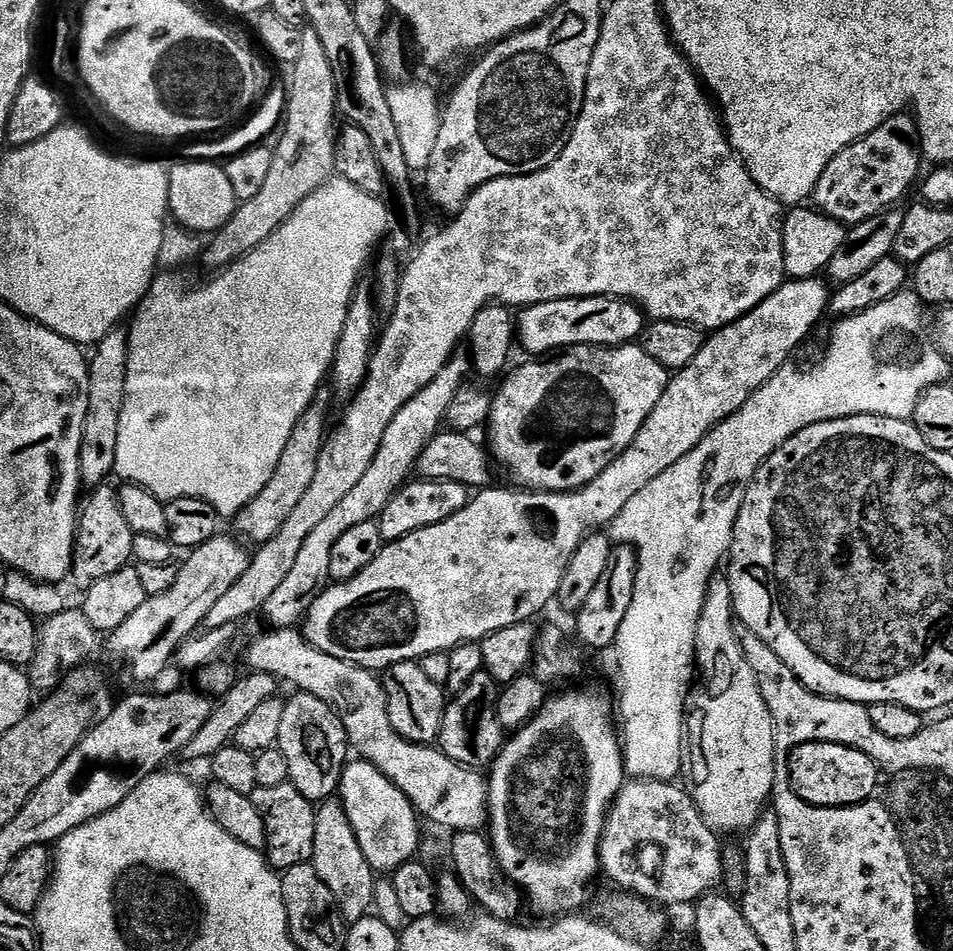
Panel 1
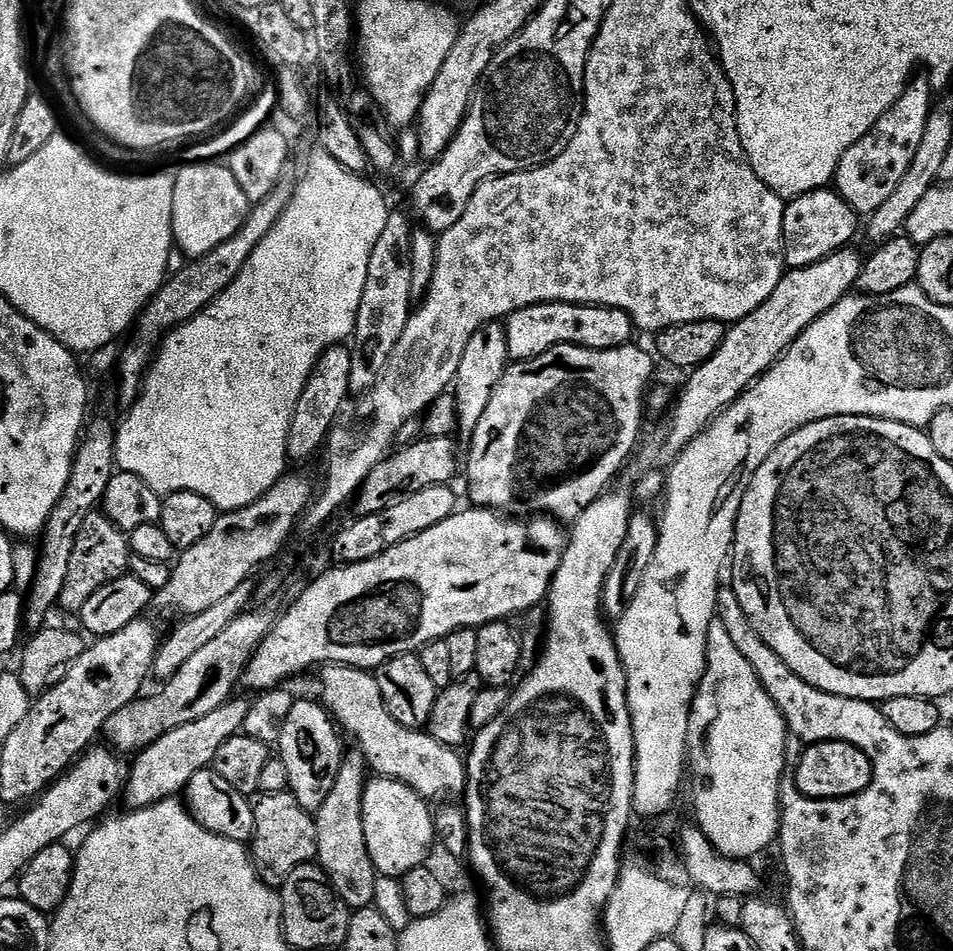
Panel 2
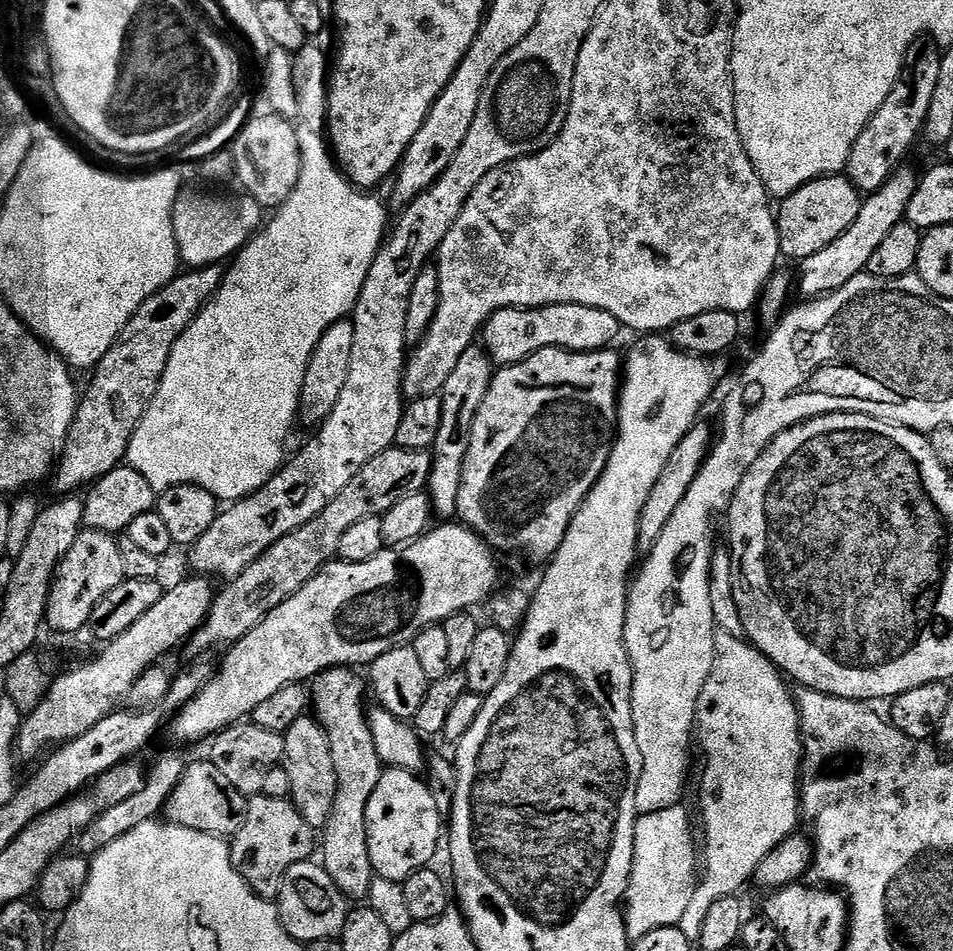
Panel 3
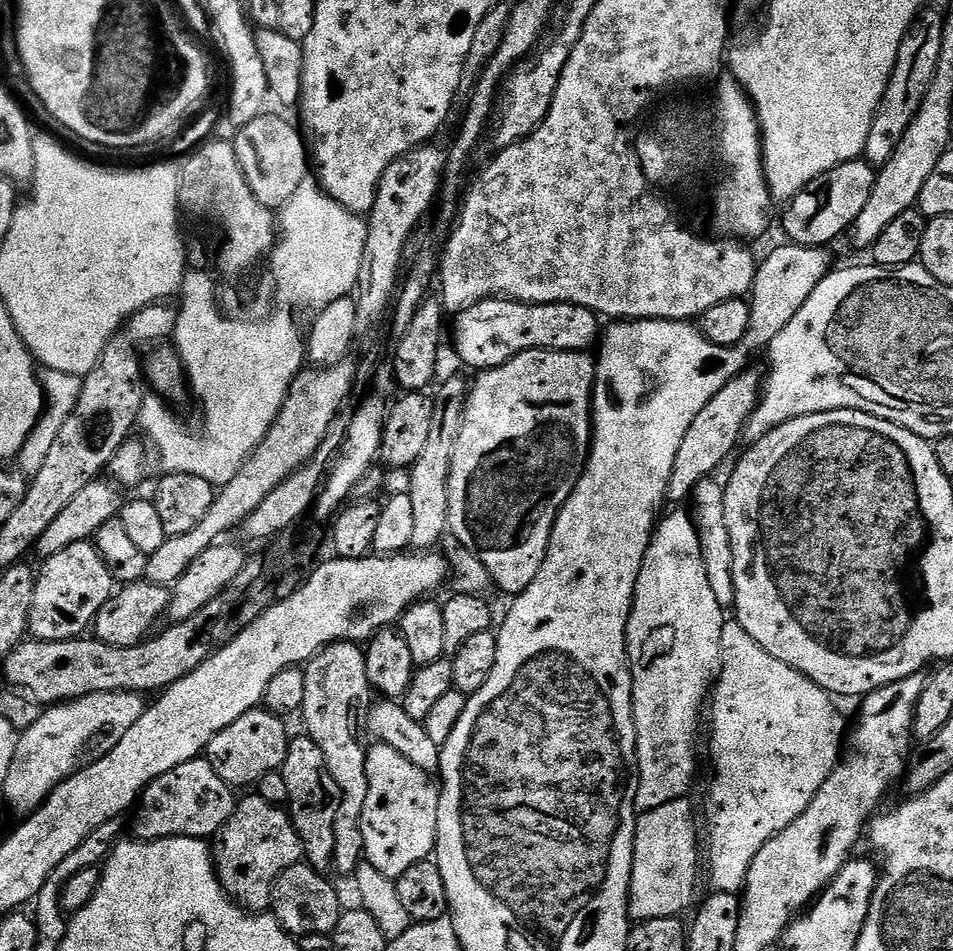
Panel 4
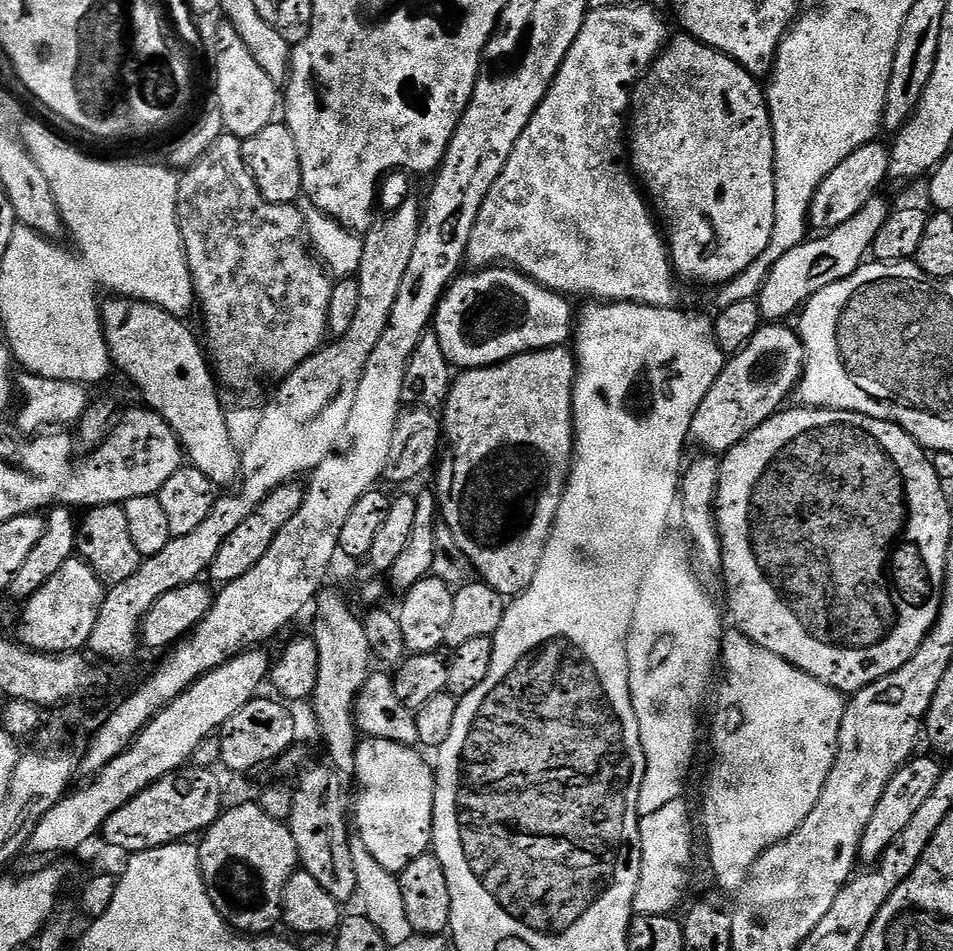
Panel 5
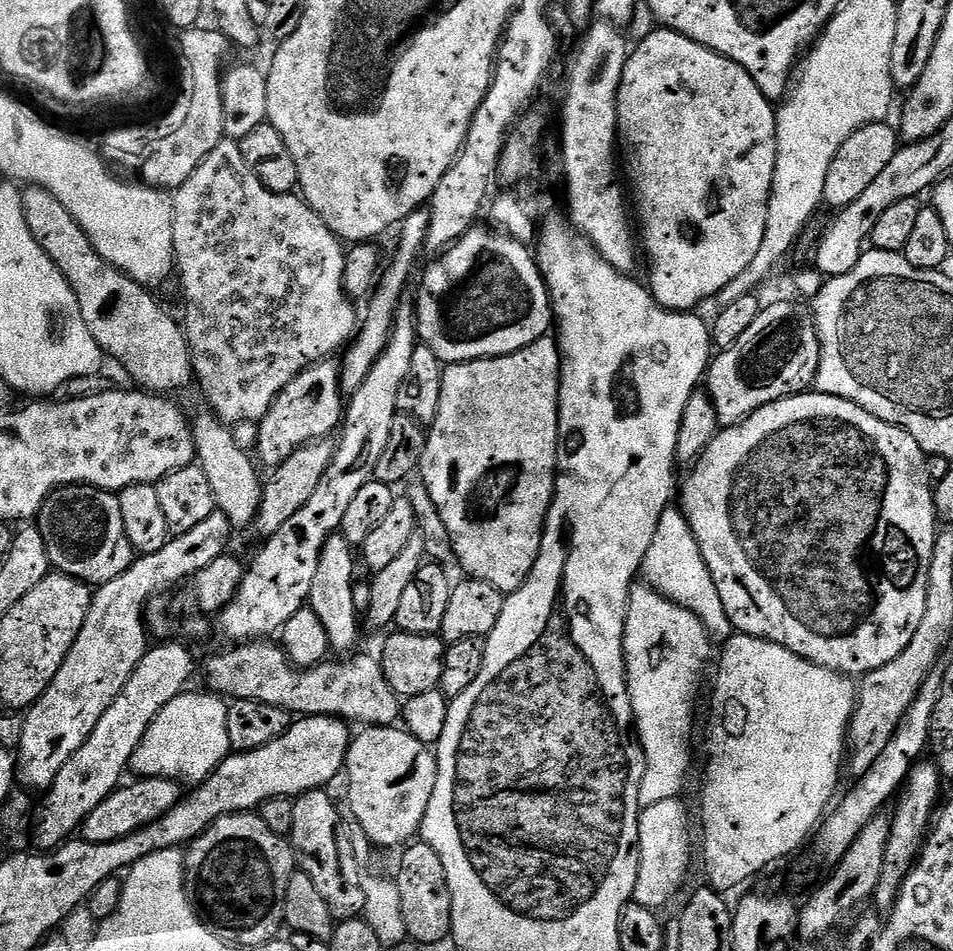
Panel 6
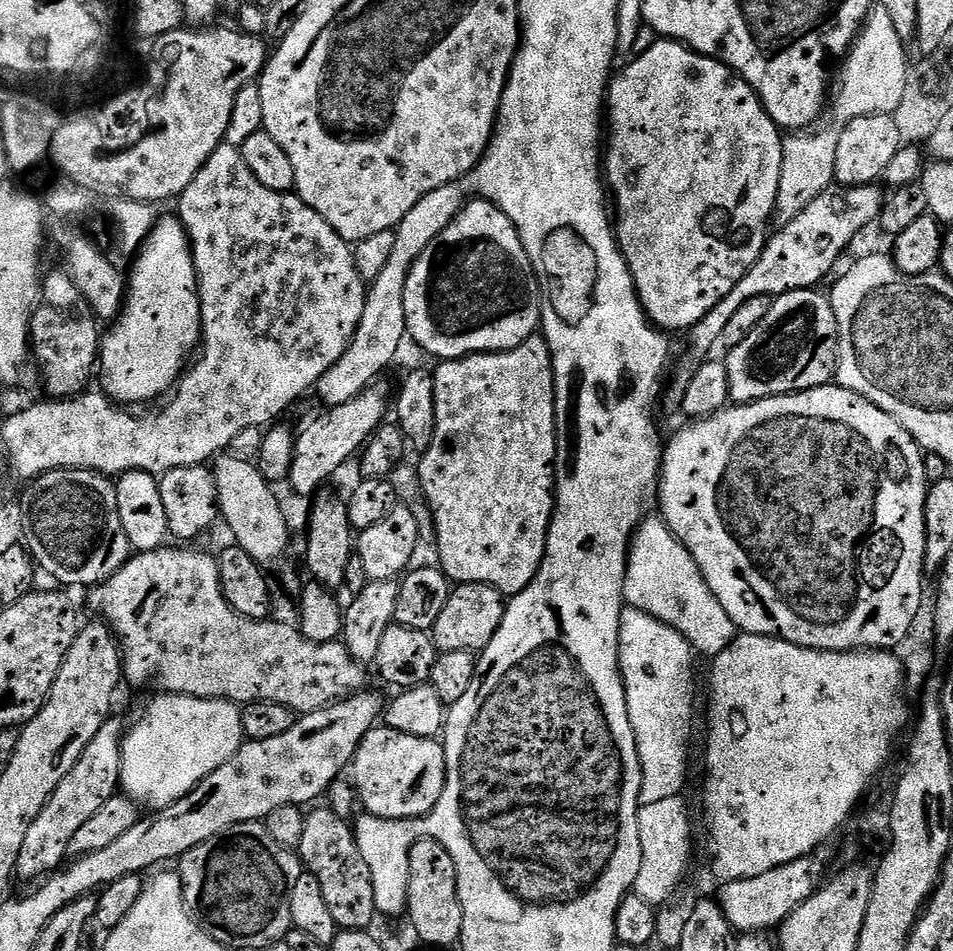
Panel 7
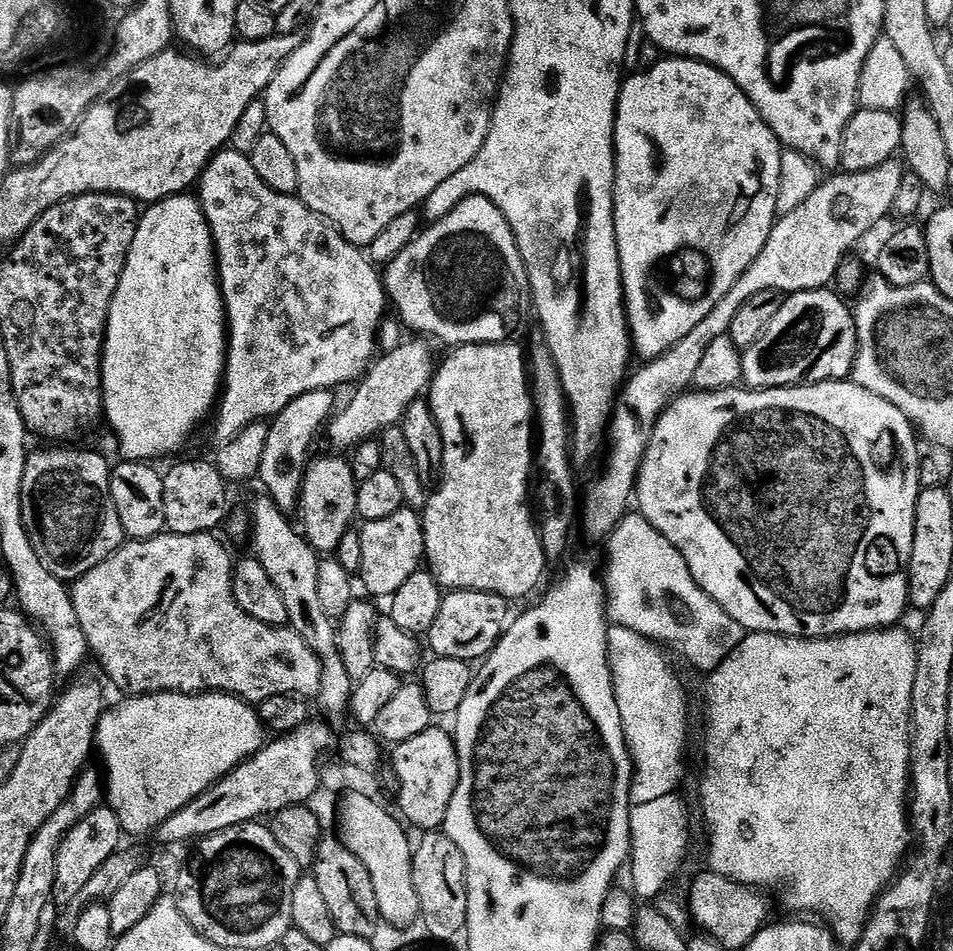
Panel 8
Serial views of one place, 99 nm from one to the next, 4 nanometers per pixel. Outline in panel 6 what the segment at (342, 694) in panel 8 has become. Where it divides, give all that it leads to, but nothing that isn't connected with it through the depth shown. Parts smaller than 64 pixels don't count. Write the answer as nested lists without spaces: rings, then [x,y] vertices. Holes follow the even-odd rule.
[[[208,410],[194,420],[198,463],[210,478],[210,484],[216,494],[217,509],[226,513],[233,529],[240,530],[255,521],[264,498],[265,485],[262,483],[262,476],[260,480],[259,474],[256,473],[257,465],[254,460],[252,465],[247,450],[232,437],[232,432],[233,429],[229,425]]]

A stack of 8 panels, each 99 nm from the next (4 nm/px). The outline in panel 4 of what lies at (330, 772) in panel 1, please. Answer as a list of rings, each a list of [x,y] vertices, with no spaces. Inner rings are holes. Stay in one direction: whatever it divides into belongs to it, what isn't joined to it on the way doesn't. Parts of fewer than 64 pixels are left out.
[[[299,735],[289,739],[282,769],[288,791],[286,811],[292,817],[292,825],[300,845],[304,847],[303,859],[312,865],[315,872],[328,874],[333,871],[334,818],[338,815],[340,791],[338,782],[334,782],[334,778],[330,778],[330,770],[326,770],[326,758],[322,758],[322,750],[318,750],[308,735]]]

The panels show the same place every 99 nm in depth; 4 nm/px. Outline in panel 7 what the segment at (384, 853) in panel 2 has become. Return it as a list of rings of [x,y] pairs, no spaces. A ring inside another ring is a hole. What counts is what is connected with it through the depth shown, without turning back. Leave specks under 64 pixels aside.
[[[387,726],[371,728],[350,765],[350,780],[359,803],[364,803],[363,811],[384,820],[427,816],[442,794],[445,778],[444,746],[439,739],[418,738]]]

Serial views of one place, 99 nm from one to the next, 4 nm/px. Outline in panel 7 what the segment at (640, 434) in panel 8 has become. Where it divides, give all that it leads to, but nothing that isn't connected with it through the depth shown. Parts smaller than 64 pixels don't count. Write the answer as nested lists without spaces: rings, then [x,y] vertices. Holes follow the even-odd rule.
[[[864,184],[860,188],[830,187],[818,194],[818,198],[814,198],[814,202],[810,202],[810,206],[806,206],[806,210],[798,214],[798,218],[777,227],[777,232],[775,229],[769,235],[760,256],[742,278],[742,282],[738,282],[738,286],[734,286],[734,290],[730,290],[730,294],[726,294],[726,298],[722,298],[722,302],[718,302],[718,306],[707,312],[687,333],[688,357],[681,362],[680,369],[676,372],[676,381],[673,384],[671,381],[663,393],[663,411],[664,408],[668,412],[681,411],[682,398],[686,398],[686,386],[696,372],[696,367],[713,355],[712,347],[720,344],[726,322],[730,322],[732,315],[742,307],[742,302],[759,296],[775,298],[783,292],[820,286],[831,274],[832,267],[839,262],[840,255],[855,242],[856,235],[863,228],[868,228],[871,224],[873,227],[879,221],[885,193],[878,189],[876,184]]]

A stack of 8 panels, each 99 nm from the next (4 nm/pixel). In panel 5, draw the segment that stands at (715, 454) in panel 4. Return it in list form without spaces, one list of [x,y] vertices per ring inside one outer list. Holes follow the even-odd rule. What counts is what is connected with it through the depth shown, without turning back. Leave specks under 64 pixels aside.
[[[784,322],[765,323],[754,334],[754,338],[746,342],[741,352],[735,353],[725,363],[714,386],[710,386],[706,398],[702,398],[692,419],[690,440],[693,445],[696,443],[700,447],[697,449],[708,454],[723,454],[730,451],[758,426],[762,426],[762,422],[766,422],[771,416],[781,411],[785,403],[784,398],[793,395],[796,385],[800,382],[800,375],[804,373],[804,343],[800,341],[799,331],[795,327],[787,328],[786,325],[787,323]]]

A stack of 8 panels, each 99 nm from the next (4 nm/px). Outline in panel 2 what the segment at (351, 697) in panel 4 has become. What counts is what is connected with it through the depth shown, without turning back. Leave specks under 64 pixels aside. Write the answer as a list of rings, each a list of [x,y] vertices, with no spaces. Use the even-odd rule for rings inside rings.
[[[352,750],[340,763],[338,778],[334,778],[334,790],[326,794],[326,802],[314,814],[316,821],[316,860],[324,869],[329,884],[340,896],[349,909],[373,907],[375,882],[378,877],[370,850],[366,850],[366,830],[362,826],[362,798],[364,786],[369,779],[370,769],[364,755],[359,750]]]

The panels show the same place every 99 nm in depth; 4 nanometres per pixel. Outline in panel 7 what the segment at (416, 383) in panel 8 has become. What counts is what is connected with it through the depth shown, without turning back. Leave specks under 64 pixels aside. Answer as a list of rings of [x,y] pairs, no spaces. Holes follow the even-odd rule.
[[[377,382],[358,394],[350,402],[337,408],[324,410],[317,420],[312,420],[296,436],[294,458],[288,471],[287,483],[300,496],[315,497],[320,486],[327,482],[348,459],[355,457],[368,443],[369,436],[385,423],[390,412],[390,396],[384,382]]]

